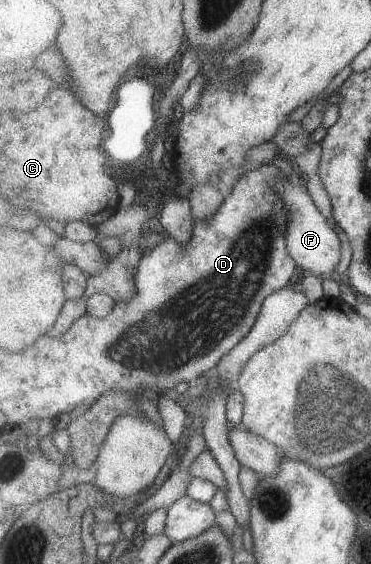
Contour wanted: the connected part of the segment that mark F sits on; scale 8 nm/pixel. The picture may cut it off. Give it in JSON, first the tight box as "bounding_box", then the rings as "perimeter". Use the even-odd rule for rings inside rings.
{"bounding_box":[276,176,342,277],"perimeter":[[[288,176],[276,186],[281,190],[287,209],[291,212],[289,221],[289,234],[287,235],[287,247],[297,264],[313,273],[323,277],[336,276],[334,270],[338,268],[342,260],[342,242],[336,230],[324,218],[324,214],[316,208],[314,200],[300,182],[293,182]]]}

